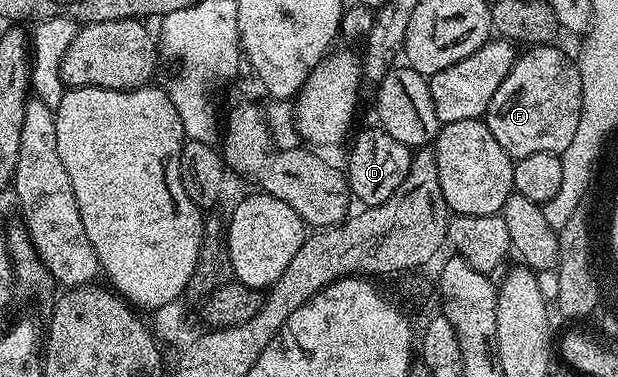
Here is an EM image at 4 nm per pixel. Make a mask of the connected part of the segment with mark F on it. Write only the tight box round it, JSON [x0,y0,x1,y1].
[484,46,582,158]

